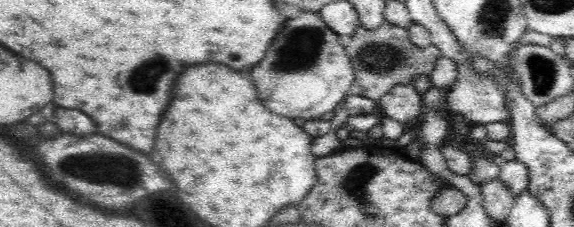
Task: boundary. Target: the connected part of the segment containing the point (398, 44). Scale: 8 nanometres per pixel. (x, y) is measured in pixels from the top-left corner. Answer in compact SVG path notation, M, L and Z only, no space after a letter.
M382 21L375 29L360 25L352 35L341 38L347 56L354 68L354 79L347 95L359 95L378 101L396 84L413 87L412 79L420 75L428 76L434 69L435 61L442 55L439 47L431 44L424 49L410 42L409 30L389 21Z

